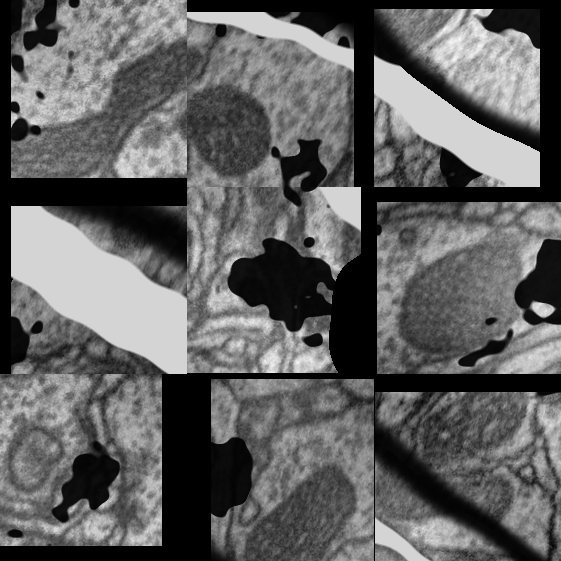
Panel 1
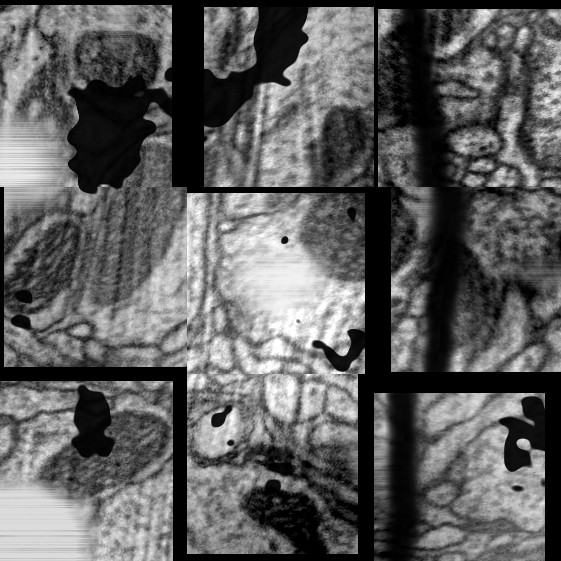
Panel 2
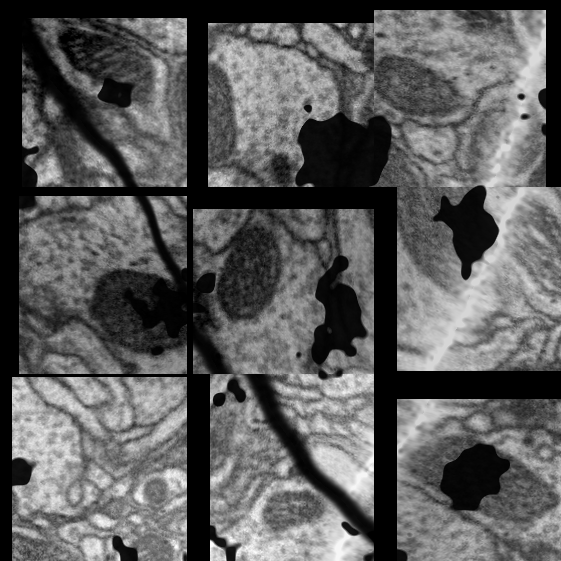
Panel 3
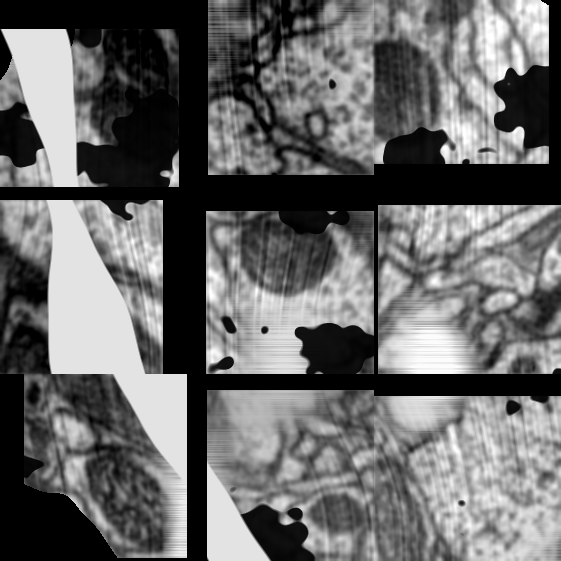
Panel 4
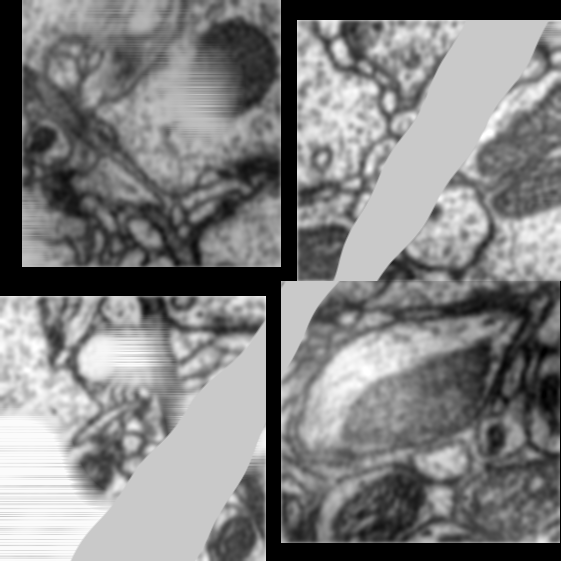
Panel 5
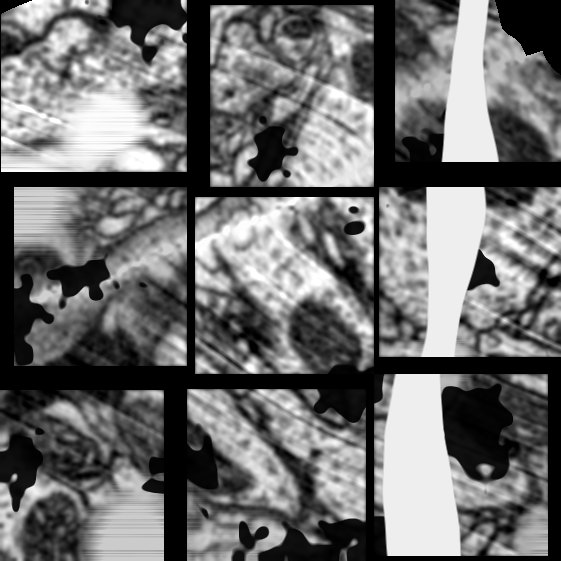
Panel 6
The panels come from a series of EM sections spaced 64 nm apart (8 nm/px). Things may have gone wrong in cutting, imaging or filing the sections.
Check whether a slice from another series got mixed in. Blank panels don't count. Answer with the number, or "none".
none

